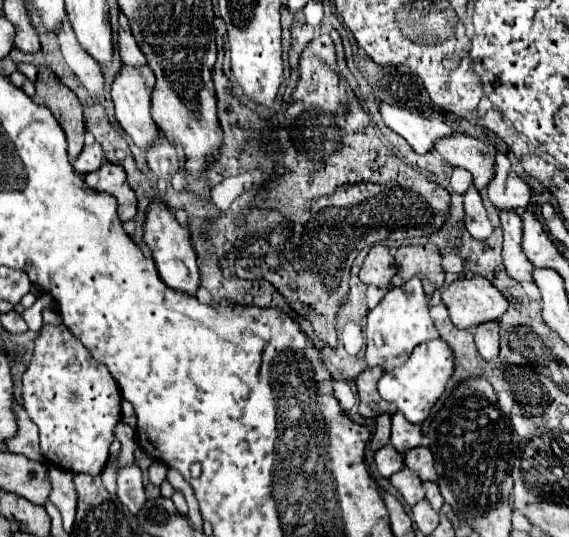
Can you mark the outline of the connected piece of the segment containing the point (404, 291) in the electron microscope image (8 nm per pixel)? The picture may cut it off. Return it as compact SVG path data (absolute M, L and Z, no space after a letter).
M413 277L405 285L391 287L387 291L381 303L369 311L365 335L367 335L367 351L365 351L367 365L369 367L379 365L385 371L403 365L419 343L439 337L439 331L433 325L433 319L429 317L429 299L421 287L419 277Z

